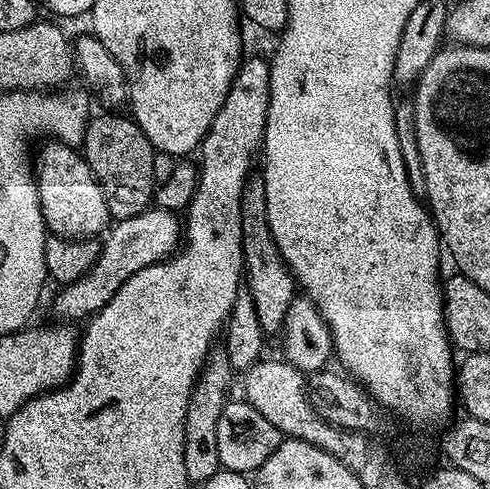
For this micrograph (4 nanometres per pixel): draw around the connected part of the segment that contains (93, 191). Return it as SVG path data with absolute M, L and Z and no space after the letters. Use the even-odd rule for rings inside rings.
M58 142L44 144L47 145L40 150L39 157L34 157L33 171L48 233L66 240L96 239L109 224L102 186L95 180L84 157L72 145Z

